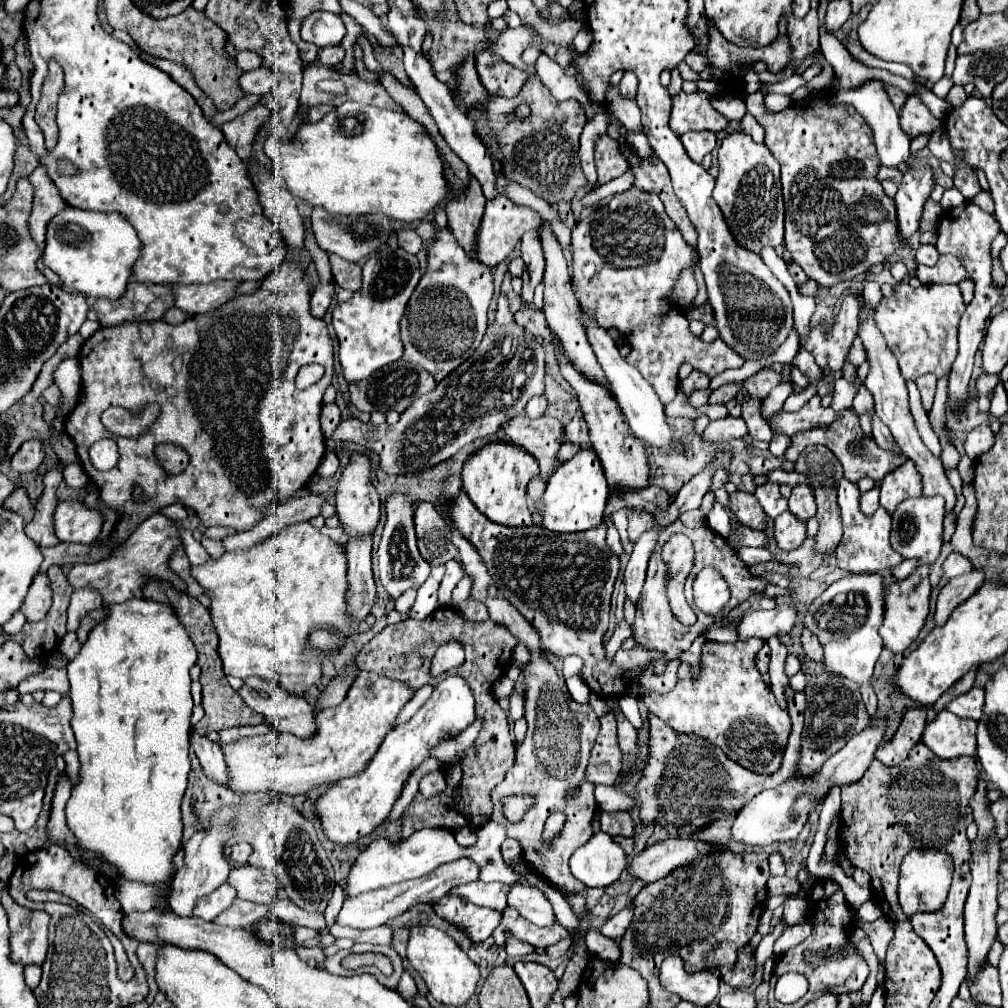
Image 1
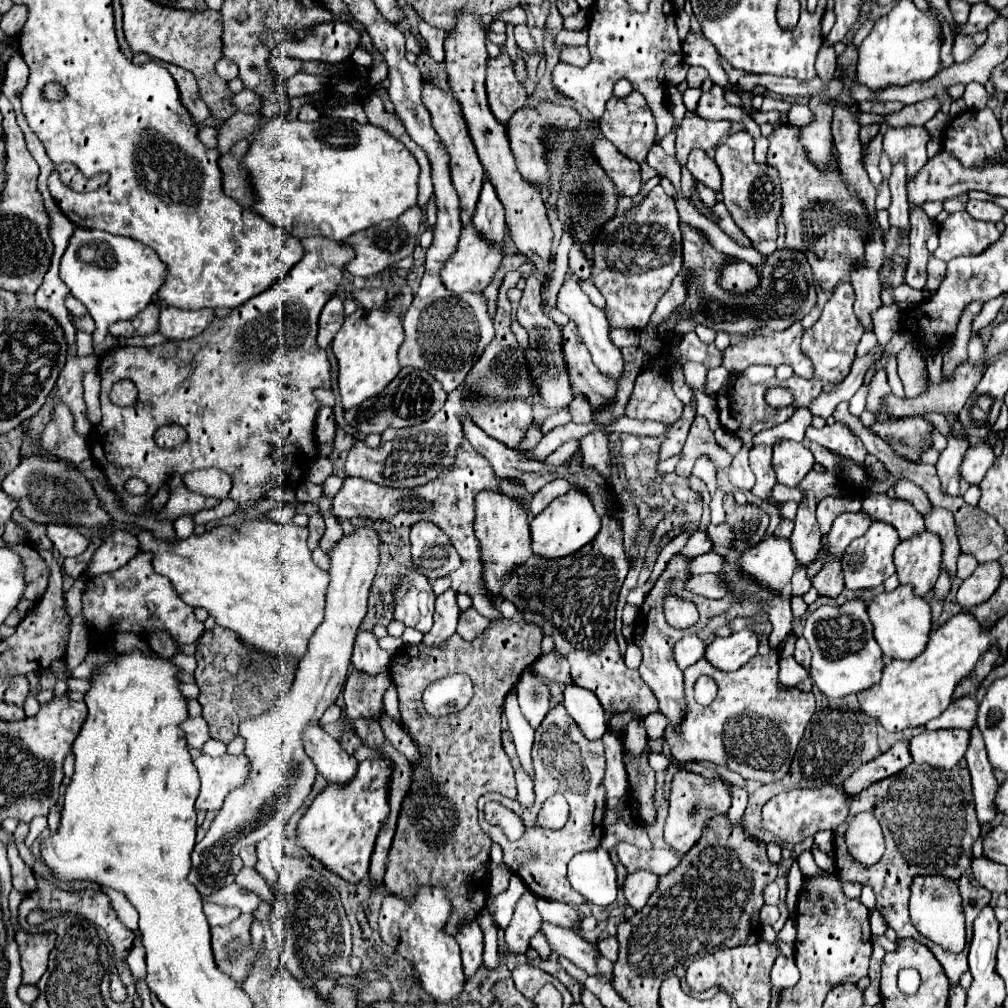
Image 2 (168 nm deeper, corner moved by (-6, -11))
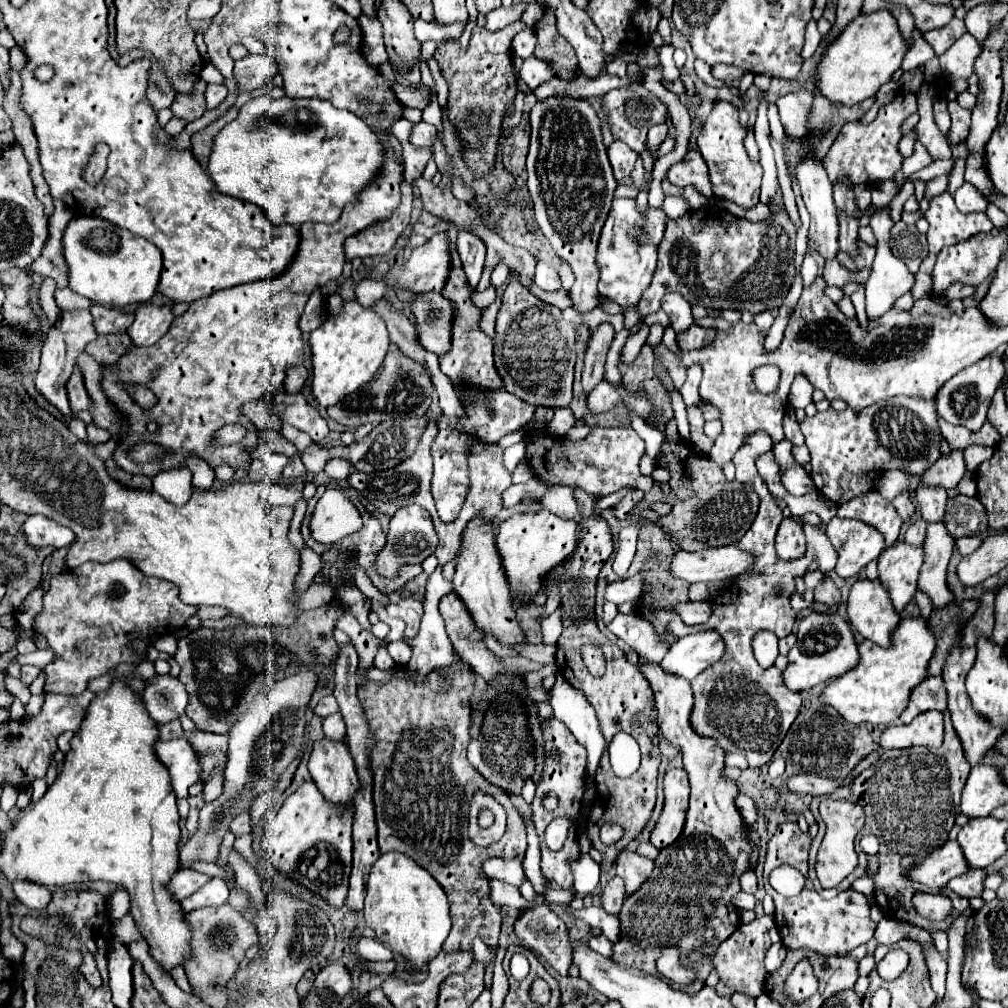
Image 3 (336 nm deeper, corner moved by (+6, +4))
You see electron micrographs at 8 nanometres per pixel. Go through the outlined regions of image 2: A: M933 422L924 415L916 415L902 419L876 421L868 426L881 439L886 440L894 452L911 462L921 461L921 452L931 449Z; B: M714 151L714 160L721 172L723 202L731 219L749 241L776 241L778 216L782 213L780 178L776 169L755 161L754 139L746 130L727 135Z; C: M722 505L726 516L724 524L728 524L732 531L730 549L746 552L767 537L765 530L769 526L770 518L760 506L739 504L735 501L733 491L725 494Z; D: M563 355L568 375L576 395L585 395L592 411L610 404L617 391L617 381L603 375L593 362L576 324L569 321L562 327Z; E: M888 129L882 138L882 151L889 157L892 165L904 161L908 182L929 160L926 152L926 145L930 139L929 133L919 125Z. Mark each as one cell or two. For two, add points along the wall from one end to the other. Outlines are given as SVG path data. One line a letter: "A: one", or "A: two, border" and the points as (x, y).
A: one
B: one
C: one
D: one
E: one

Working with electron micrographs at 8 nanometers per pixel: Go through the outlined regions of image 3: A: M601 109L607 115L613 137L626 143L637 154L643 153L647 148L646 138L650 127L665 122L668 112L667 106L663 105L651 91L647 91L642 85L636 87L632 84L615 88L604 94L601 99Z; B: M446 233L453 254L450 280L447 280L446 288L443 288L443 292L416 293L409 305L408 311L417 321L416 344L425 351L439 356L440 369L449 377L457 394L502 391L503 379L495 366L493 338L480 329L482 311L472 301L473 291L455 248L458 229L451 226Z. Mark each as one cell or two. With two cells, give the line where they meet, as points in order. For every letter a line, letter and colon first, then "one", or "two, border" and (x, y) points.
A: one
B: two, border (441, 293), (455, 303), (457, 313), (453, 319), (451, 348), (447, 354), (439, 358)

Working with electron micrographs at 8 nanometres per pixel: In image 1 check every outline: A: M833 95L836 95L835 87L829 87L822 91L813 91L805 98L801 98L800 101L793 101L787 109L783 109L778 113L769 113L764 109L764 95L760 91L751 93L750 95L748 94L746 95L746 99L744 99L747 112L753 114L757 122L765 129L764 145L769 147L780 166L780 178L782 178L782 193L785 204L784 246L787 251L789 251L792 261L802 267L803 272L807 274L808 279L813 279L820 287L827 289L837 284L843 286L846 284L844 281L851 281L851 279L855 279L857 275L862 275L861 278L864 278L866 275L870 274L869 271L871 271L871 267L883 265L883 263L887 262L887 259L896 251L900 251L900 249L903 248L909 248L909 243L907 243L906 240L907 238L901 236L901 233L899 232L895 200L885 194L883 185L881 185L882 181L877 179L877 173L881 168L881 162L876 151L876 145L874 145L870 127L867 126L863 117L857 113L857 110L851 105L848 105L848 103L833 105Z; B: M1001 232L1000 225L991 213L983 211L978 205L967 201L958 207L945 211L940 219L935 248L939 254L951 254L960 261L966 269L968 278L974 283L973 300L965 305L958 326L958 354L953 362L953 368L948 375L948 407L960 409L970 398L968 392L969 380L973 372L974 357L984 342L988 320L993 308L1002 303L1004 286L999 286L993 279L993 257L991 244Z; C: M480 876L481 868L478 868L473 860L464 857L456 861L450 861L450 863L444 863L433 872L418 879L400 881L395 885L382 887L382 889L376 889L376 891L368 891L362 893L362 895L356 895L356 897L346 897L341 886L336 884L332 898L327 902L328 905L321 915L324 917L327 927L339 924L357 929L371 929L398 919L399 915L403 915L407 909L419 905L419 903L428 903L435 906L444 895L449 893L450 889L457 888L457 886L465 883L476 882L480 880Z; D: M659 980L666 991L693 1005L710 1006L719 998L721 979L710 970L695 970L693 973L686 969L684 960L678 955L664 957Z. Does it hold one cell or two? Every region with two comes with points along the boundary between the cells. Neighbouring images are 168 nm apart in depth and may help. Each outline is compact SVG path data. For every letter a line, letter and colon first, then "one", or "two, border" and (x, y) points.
A: one
B: one
C: two, border (346, 897), (334, 919), (335, 923)
D: one

